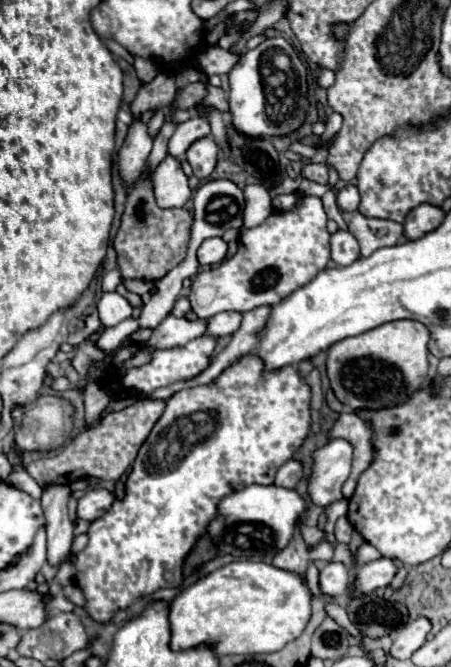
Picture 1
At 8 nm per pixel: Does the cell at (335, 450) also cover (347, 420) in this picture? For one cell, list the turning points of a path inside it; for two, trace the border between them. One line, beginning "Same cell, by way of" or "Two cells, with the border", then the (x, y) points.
Two cells, with the border (332, 440), (346, 439), (353, 447), (353, 468), (348, 480), (342, 485), (343, 498)

